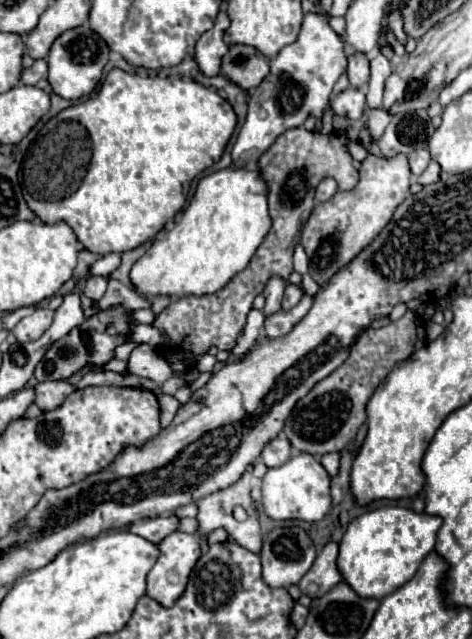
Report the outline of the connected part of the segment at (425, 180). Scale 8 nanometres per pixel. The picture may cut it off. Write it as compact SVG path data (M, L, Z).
M430 162L428 168L416 178L416 182L422 184L422 186L426 186L426 184L434 184L434 182L438 182L438 180L440 180L440 166L438 166L436 162Z

